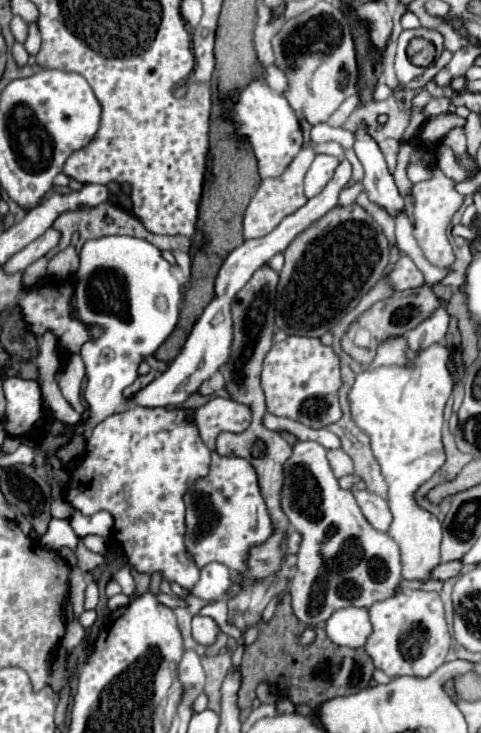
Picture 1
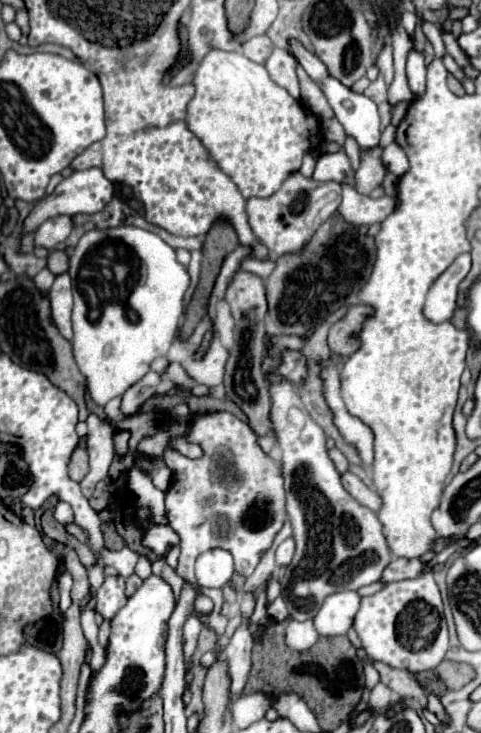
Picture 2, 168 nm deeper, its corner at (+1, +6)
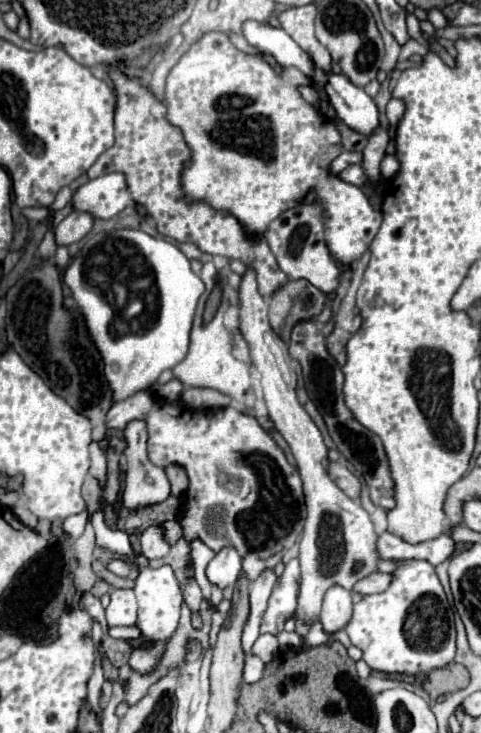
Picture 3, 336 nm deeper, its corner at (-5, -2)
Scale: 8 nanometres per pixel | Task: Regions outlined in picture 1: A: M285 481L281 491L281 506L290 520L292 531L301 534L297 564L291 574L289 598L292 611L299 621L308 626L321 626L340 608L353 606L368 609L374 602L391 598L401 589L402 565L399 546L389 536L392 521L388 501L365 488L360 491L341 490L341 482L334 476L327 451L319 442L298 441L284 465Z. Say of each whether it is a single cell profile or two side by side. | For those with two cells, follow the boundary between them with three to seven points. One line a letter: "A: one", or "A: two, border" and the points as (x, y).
A: two, border (353, 490), (353, 497), (362, 515), (377, 530), (387, 533)

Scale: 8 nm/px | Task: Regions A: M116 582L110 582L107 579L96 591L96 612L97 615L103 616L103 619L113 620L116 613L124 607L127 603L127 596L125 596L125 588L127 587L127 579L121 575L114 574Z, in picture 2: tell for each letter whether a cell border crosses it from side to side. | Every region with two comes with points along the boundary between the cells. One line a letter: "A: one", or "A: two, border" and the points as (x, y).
A: one

